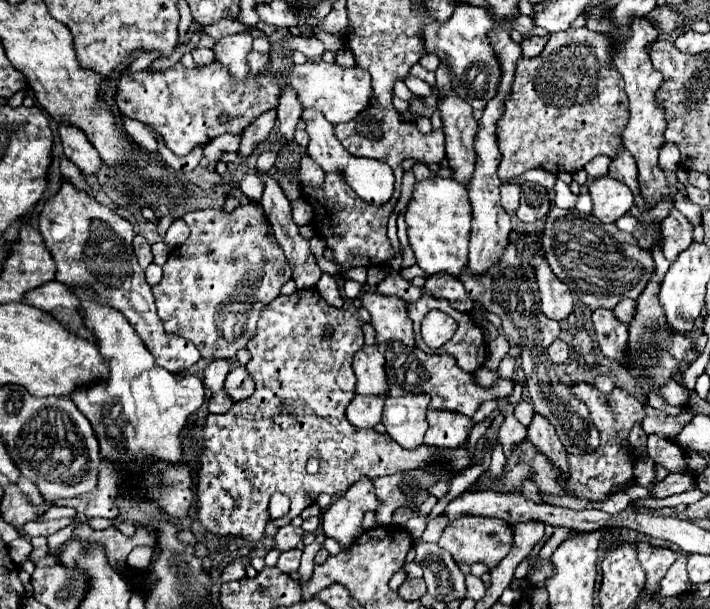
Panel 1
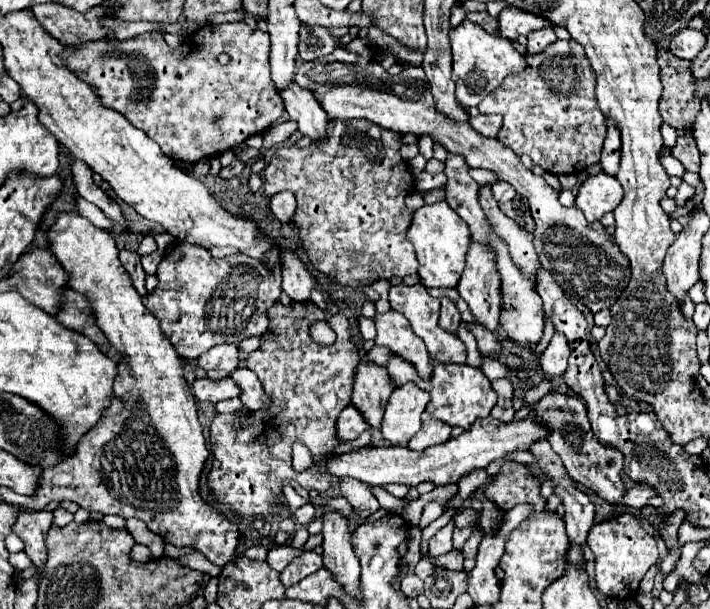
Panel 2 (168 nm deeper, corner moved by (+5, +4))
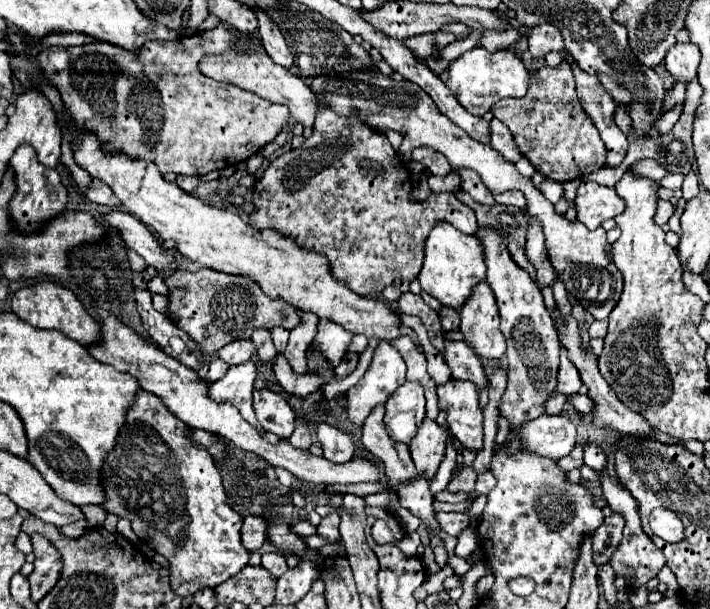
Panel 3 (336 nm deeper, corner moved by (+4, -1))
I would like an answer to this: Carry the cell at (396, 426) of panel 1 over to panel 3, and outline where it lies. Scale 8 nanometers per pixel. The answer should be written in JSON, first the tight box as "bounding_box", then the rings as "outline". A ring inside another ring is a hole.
{"bounding_box":[386,381,424,443],"outline":[[[406,381],[400,385],[386,401],[386,431],[394,441],[410,443],[410,439],[416,435],[416,429],[424,421],[424,389],[420,383]]]}

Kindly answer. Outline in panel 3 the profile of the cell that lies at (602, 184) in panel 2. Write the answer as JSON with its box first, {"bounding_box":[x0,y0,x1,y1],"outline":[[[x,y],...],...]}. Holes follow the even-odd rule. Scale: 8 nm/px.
{"bounding_box":[574,181,624,229],"outline":[[[586,181],[578,187],[574,207],[578,221],[588,229],[596,229],[602,221],[620,215],[624,211],[624,201],[618,197],[614,187],[602,187],[594,181]]]}

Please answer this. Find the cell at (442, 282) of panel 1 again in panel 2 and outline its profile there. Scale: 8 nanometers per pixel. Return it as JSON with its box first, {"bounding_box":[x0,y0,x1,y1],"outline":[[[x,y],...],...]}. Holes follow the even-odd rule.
{"bounding_box":[439,298,461,332],"outline":[[[441,298],[440,302],[439,326],[448,332],[457,332],[457,326],[459,326],[461,316],[459,316],[459,310],[457,310],[455,302],[451,298]]]}

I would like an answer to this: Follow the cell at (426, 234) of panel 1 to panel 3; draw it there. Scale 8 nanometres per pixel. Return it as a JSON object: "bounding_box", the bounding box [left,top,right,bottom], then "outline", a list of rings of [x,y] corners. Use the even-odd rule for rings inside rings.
{"bounding_box":[418,225,486,309],"outline":[[[436,225],[432,229],[426,243],[424,265],[418,275],[422,289],[438,299],[442,305],[460,309],[470,297],[472,289],[486,279],[486,263],[484,263],[484,245],[476,235],[464,235],[450,225]]]}

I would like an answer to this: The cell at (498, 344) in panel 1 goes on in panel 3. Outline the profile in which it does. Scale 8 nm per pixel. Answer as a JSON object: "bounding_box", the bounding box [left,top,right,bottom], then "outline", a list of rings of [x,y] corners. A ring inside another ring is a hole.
{"bounding_box":[570,395,592,415],"outline":[[[570,395],[570,403],[572,403],[572,407],[578,411],[578,413],[582,413],[582,415],[590,415],[592,413],[592,401],[590,401],[590,397],[588,395]]]}

